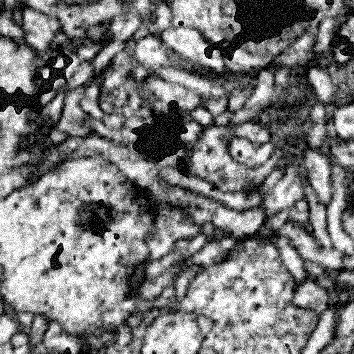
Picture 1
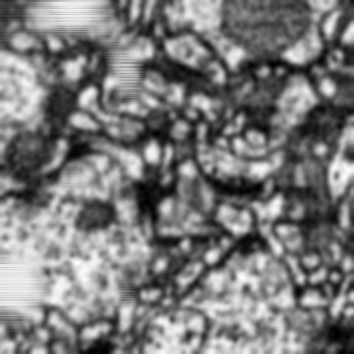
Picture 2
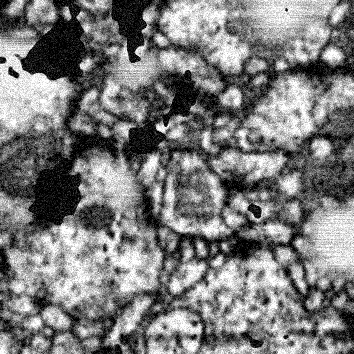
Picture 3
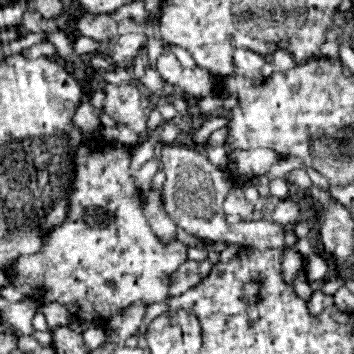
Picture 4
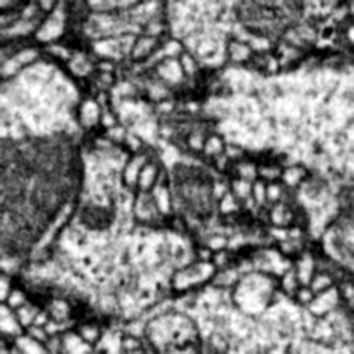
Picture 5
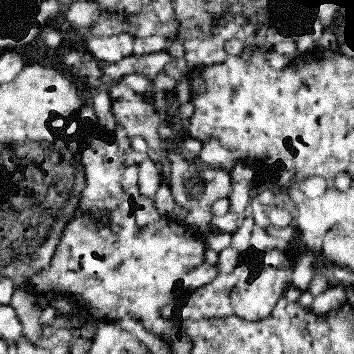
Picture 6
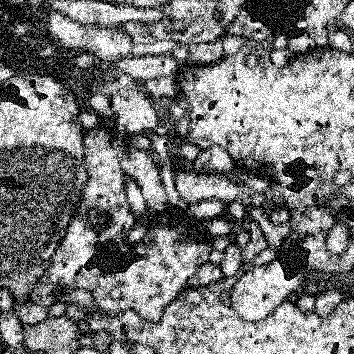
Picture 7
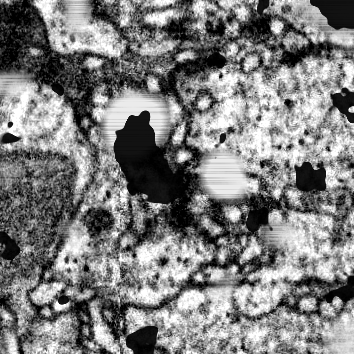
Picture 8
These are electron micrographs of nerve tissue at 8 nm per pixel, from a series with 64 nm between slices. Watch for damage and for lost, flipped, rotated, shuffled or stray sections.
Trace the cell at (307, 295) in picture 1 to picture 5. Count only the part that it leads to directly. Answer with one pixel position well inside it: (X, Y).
(330, 299)

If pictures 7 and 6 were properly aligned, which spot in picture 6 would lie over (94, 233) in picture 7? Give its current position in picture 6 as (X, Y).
(94, 233)

